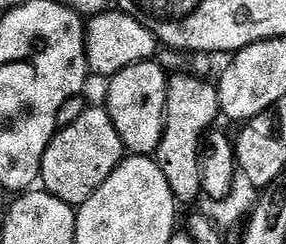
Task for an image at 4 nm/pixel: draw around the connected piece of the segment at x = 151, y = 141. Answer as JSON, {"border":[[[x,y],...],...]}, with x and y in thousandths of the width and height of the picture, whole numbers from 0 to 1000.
{"border":[[[517,250],[423,283],[423,299],[399,307],[371,344],[367,443],[444,627],[538,639],[552,619],[570,557],[570,500],[584,475],[587,320],[587,295],[570,295],[556,250]]]}

